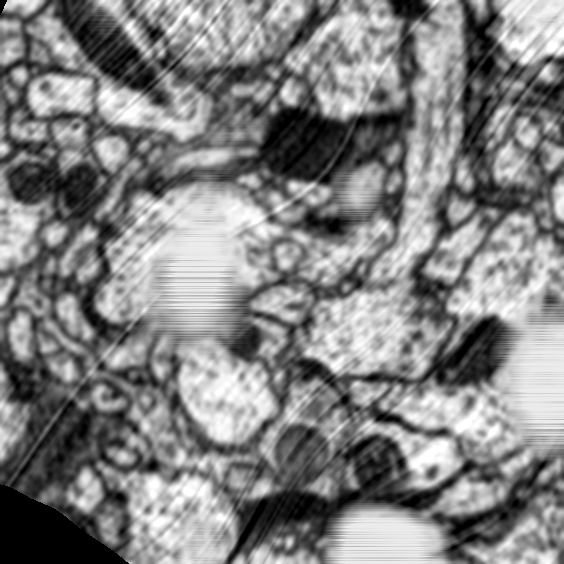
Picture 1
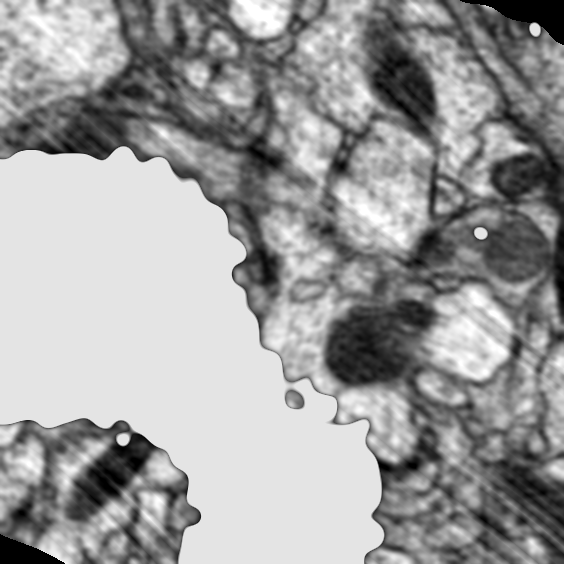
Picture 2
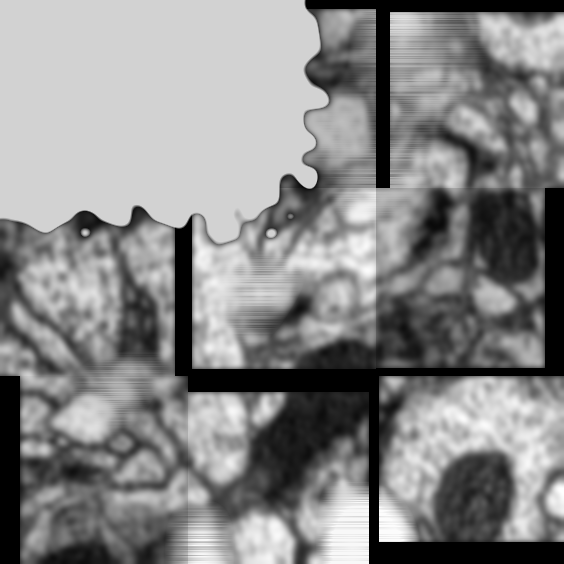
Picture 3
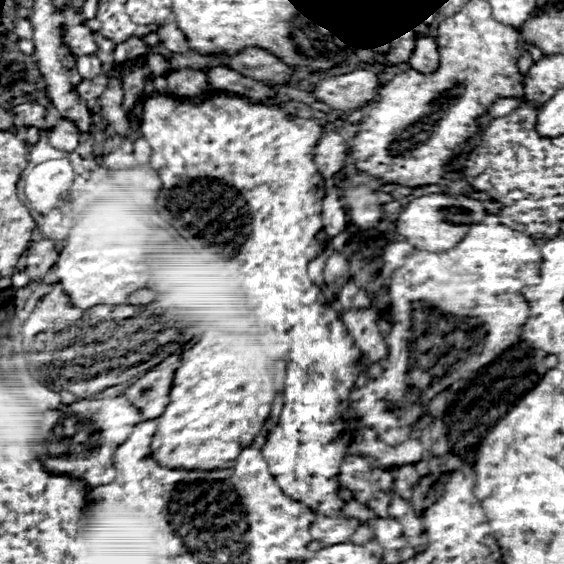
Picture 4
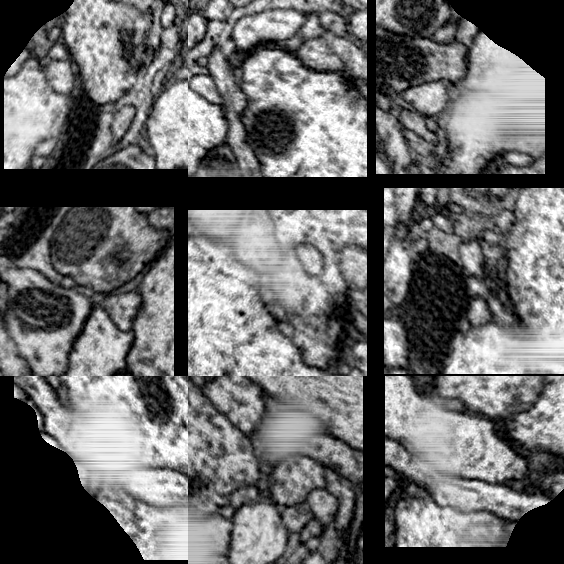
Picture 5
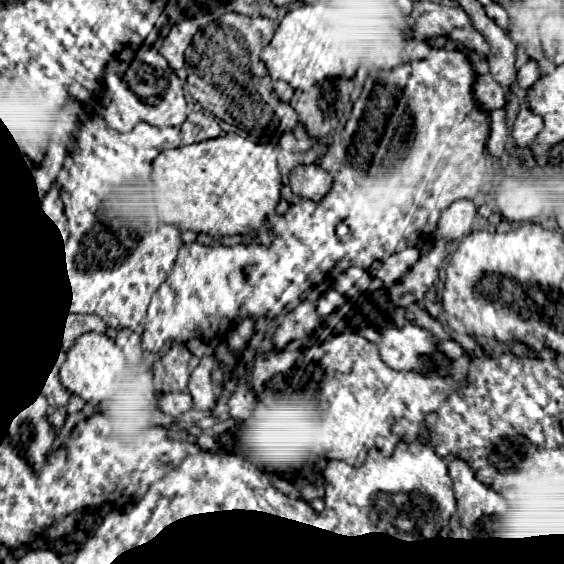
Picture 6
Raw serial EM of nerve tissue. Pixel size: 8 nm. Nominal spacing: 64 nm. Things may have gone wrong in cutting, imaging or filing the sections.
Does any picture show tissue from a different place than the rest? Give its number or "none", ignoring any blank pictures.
none

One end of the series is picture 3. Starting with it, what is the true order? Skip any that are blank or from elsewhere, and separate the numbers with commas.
3, 5, 1, 2, 6, 4

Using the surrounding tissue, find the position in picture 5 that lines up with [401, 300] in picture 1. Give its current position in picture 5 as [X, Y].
[217, 358]

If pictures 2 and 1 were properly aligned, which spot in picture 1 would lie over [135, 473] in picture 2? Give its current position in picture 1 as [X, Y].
[114, 76]

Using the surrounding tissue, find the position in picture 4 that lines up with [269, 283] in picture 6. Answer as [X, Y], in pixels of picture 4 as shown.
[321, 359]

